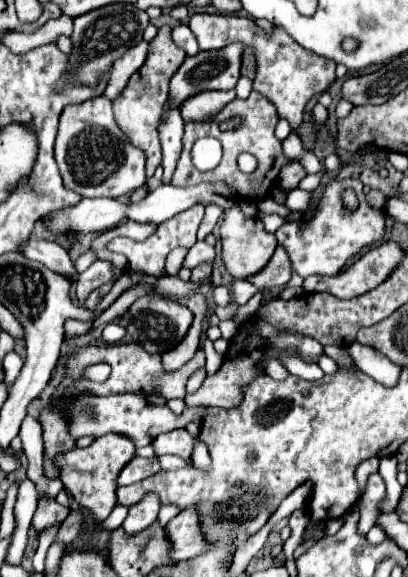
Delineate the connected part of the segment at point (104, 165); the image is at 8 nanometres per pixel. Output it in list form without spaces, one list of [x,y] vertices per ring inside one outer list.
[[[94,97],[80,105],[68,105],[60,115],[60,127],[54,145],[54,157],[68,189],[78,191],[82,197],[122,197],[146,183],[146,153],[130,143],[130,139],[120,131],[112,115],[112,103],[106,97]]]

